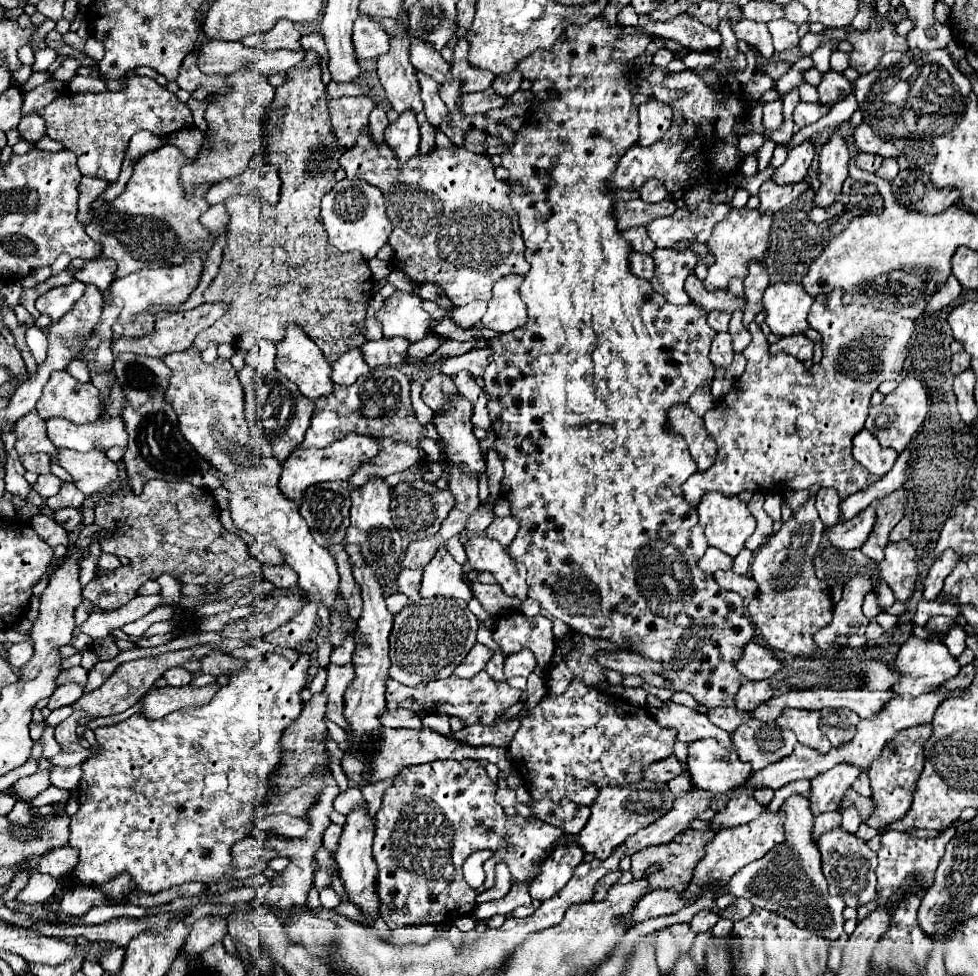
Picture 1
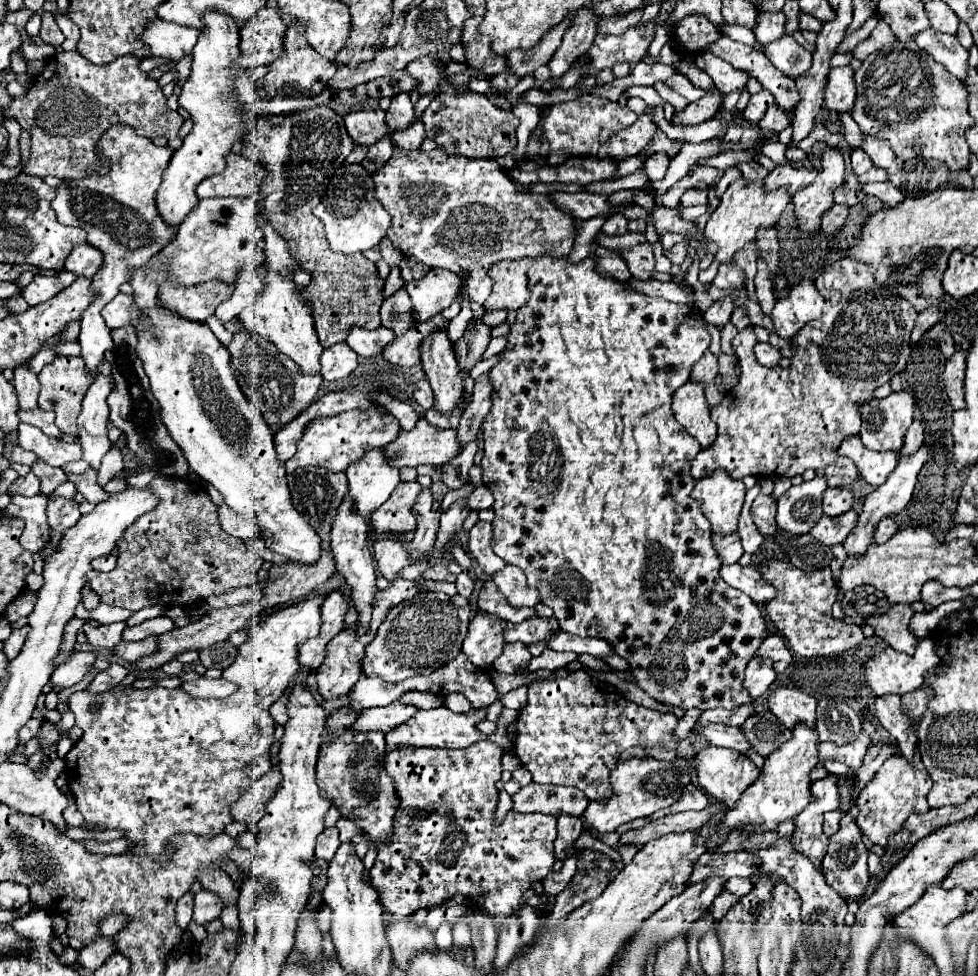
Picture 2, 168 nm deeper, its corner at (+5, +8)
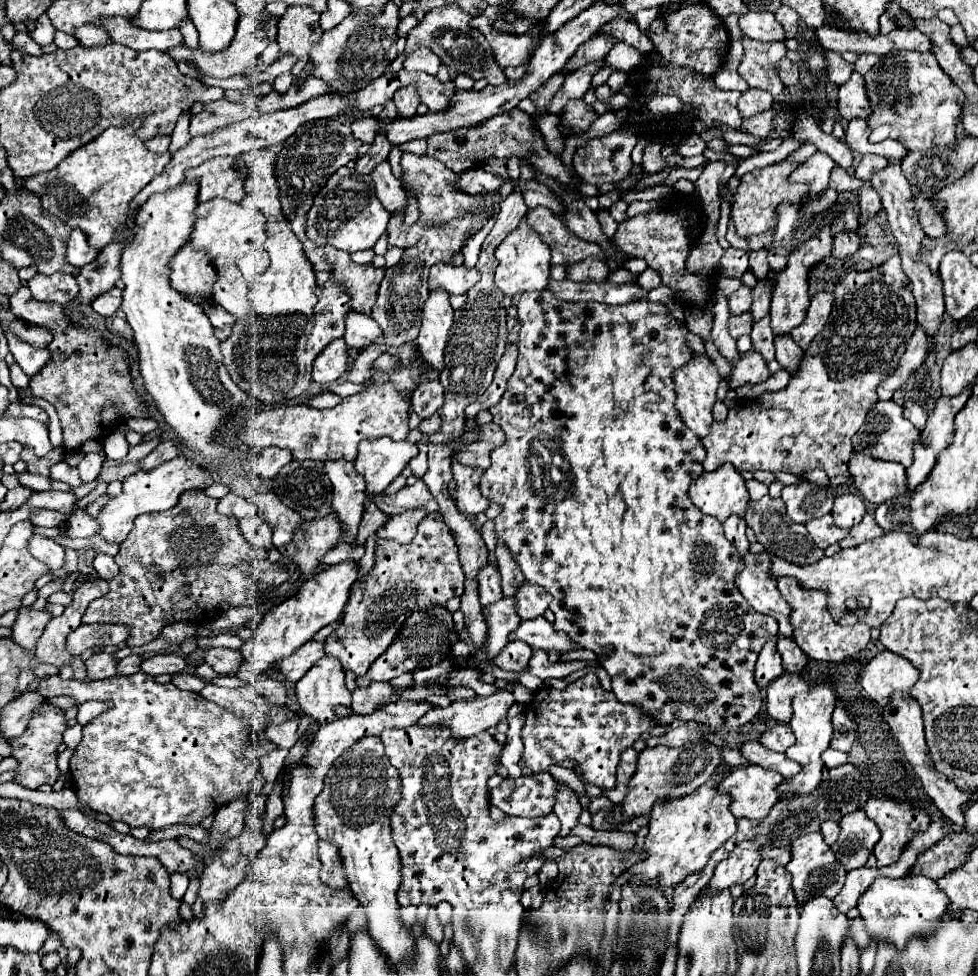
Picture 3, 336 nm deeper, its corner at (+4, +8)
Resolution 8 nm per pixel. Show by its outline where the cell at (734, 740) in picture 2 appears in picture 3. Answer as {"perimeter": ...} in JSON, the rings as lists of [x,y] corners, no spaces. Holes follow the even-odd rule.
{"perimeter":[[[745,741],[739,745],[739,751],[743,757],[753,761],[755,765],[761,765],[765,769],[773,769],[773,771],[781,773],[783,777],[793,777],[801,769],[799,763],[787,759],[783,753],[775,753],[775,751],[767,749],[759,741]]]}

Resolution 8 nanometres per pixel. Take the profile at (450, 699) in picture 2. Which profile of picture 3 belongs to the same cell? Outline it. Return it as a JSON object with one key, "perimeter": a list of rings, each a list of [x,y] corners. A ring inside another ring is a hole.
{"perimeter":[[[449,687],[445,695],[451,701],[457,701],[457,699],[471,699],[471,697],[475,697],[475,691],[469,689],[469,687]]]}

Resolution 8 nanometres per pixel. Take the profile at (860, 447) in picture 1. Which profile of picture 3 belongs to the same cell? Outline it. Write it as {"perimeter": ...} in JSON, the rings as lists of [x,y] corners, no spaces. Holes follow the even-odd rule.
{"perimeter":[[[853,453],[849,471],[859,495],[869,503],[883,503],[905,493],[905,467],[899,463],[875,461],[873,457],[863,457],[863,453]]]}

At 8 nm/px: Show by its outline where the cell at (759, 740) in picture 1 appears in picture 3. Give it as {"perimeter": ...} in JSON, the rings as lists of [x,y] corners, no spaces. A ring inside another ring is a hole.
{"perimeter":[[[777,723],[771,729],[767,729],[765,733],[761,733],[759,741],[773,751],[785,753],[795,743],[795,735],[791,733],[791,727],[787,723]]]}

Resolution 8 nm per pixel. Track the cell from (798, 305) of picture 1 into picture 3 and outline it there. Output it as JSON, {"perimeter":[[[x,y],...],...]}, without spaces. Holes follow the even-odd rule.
{"perimeter":[[[817,293],[817,295],[811,297],[803,323],[799,327],[791,329],[791,339],[801,349],[807,349],[811,339],[823,329],[823,325],[827,323],[827,317],[831,313],[831,305],[833,305],[831,293]]]}

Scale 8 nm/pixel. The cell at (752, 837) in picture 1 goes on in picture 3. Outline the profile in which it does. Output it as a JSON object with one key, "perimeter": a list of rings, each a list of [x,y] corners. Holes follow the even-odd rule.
{"perimeter":[[[817,685],[815,689],[811,689],[809,693],[801,693],[793,699],[793,717],[789,721],[797,741],[795,745],[791,745],[785,755],[791,757],[793,761],[797,761],[801,765],[801,771],[797,773],[797,777],[791,777],[791,781],[783,781],[783,785],[779,787],[781,799],[789,797],[789,795],[805,795],[805,793],[813,793],[819,783],[821,783],[821,753],[829,747],[831,741],[831,733],[833,733],[833,725],[831,725],[831,713],[835,709],[835,693],[829,685]]]}

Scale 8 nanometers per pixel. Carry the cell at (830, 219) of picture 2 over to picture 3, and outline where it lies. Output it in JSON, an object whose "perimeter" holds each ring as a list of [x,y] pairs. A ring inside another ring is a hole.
{"perimeter":[[[841,231],[833,237],[833,255],[837,259],[847,259],[859,249],[859,235],[855,231]]]}

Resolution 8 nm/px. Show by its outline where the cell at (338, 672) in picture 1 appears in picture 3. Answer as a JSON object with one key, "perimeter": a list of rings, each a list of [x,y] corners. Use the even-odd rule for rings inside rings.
{"perimeter":[[[425,517],[409,545],[379,539],[375,545],[375,567],[363,581],[353,585],[341,627],[325,639],[325,653],[337,657],[343,671],[351,671],[357,677],[365,675],[371,661],[391,645],[405,617],[431,603],[445,605],[449,597],[463,593],[463,581],[457,545],[443,521]]]}

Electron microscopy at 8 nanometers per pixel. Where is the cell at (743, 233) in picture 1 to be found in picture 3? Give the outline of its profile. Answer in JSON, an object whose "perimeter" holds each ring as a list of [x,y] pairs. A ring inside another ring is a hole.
{"perimeter":[[[781,161],[775,165],[769,165],[765,169],[753,169],[751,173],[745,173],[741,177],[741,183],[737,191],[733,193],[733,205],[731,205],[731,221],[735,225],[735,231],[739,237],[747,239],[759,233],[769,231],[775,225],[775,209],[783,201],[799,201],[807,195],[805,183],[789,183],[787,177],[797,165],[789,161]]]}

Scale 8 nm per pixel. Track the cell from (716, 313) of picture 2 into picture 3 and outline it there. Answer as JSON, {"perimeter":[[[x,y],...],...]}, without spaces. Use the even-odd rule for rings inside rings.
{"perimeter":[[[743,285],[741,289],[737,289],[733,295],[729,295],[729,311],[731,315],[739,315],[749,311],[751,307],[751,291]]]}

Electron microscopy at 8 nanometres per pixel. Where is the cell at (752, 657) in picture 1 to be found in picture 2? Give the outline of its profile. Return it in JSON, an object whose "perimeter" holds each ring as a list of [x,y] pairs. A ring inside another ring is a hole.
{"perimeter":[[[772,633],[772,635],[766,637],[762,647],[758,649],[758,655],[772,659],[774,661],[774,669],[778,673],[782,673],[792,663],[792,651],[784,643],[784,637],[778,635],[778,633]]]}

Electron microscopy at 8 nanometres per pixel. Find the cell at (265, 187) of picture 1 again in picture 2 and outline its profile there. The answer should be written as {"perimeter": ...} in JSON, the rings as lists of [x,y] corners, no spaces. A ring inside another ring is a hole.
{"perimeter":[[[226,155],[226,169],[220,175],[204,179],[196,193],[204,197],[252,197],[262,183],[266,170],[244,155]]]}

